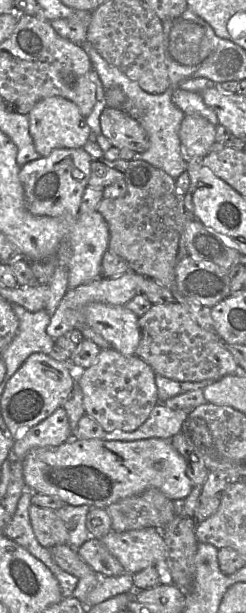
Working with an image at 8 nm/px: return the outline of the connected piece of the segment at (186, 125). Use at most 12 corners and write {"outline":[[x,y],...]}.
{"outline":[[198,114],[181,121],[183,154],[201,159],[210,152],[216,126]]}

